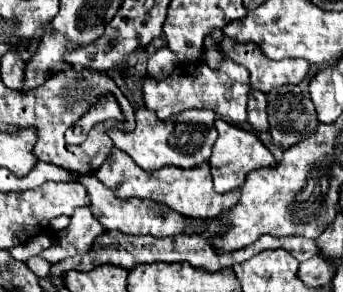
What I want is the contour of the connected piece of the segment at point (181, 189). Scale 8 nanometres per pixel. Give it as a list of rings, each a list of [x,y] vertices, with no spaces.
[[[117,148],[111,150],[111,154],[107,156],[107,160],[103,162],[103,166],[95,172],[95,176],[115,192],[117,198],[149,198],[149,200],[157,200],[163,202],[167,206],[171,206],[173,210],[177,210],[183,216],[191,216],[191,218],[217,218],[221,212],[231,210],[237,202],[239,202],[239,194],[237,192],[227,192],[227,194],[219,194],[213,190],[213,182],[211,182],[211,172],[209,172],[209,164],[201,164],[197,168],[191,170],[181,170],[181,168],[159,168],[157,172],[145,172],[143,168],[139,168],[133,158]]]

